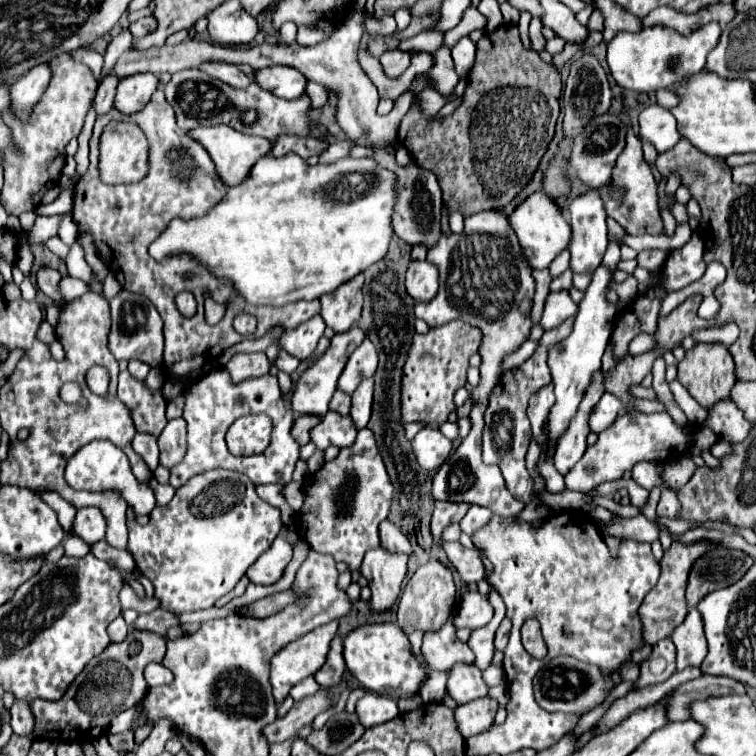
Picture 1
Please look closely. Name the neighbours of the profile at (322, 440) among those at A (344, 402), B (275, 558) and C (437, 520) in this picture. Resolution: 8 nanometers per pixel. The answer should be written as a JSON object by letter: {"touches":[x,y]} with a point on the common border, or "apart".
{"A":{"touches":[338,412]},"B":"apart","C":"apart"}

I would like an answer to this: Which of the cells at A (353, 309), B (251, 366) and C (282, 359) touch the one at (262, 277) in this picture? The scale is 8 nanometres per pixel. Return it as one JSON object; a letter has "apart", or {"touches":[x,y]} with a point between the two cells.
{"A":{"touches":[339,284]},"B":"apart","C":"apart"}

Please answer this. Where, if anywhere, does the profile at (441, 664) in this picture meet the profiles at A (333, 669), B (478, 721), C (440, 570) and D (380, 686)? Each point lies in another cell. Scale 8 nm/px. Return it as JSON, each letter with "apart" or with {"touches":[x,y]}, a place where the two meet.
{"A":"apart","B":"apart","C":{"touches":[437,629]},"D":{"touches":[424,662]}}

